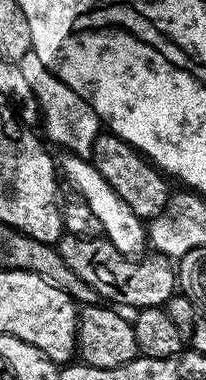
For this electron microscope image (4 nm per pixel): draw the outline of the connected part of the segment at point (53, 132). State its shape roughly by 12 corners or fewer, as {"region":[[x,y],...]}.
{"region":[[33,50],[17,62],[44,137],[90,159],[102,123]]}

